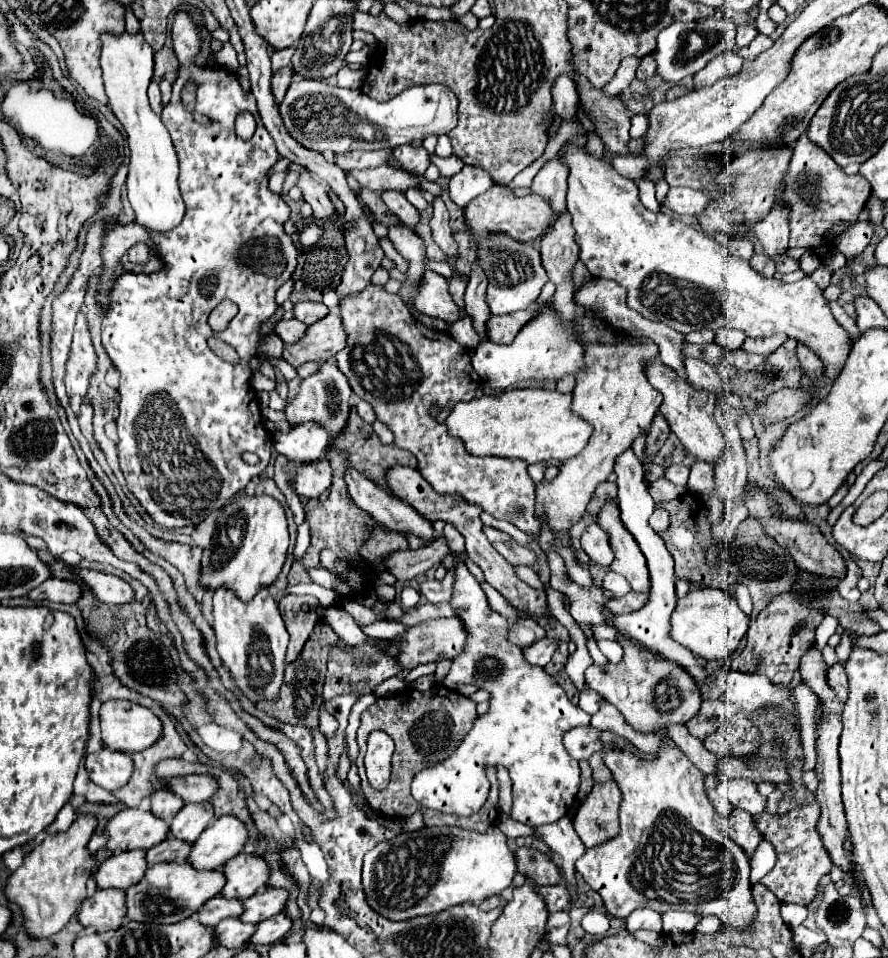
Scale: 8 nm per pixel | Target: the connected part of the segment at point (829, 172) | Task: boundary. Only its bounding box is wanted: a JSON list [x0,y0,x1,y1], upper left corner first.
[785,131,869,251]

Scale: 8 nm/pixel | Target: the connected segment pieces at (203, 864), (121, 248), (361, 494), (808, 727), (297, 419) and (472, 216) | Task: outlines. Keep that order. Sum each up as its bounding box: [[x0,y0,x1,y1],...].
[[189,815,249,869],[97,225,153,311],[345,469,435,541],[795,685,823,771],[285,361,351,439],[465,185,555,241]]

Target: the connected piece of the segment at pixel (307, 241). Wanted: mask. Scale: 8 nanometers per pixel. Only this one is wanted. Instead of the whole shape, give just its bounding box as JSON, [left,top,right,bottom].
[299,225,321,247]

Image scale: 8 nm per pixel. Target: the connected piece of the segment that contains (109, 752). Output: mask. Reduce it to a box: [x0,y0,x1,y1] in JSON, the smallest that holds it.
[85,747,133,791]

